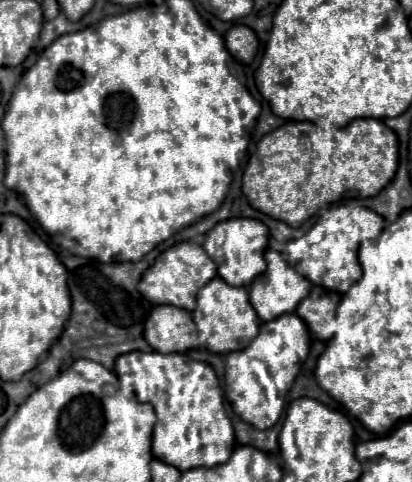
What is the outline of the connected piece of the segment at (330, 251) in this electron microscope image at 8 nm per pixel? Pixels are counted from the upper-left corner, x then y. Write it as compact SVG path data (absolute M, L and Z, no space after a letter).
M330 205L320 209L318 223L300 239L288 241L282 247L282 257L294 267L300 275L304 275L314 285L326 287L336 293L346 293L352 283L356 283L362 275L362 267L358 263L358 247L362 241L376 239L384 229L384 219L366 207L350 207L350 205Z

